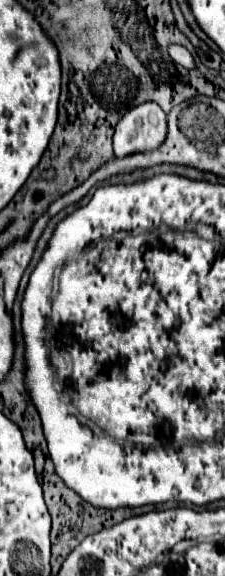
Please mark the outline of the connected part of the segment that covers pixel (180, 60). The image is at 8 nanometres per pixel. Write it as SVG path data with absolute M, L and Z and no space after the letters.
M169 44L167 52L169 52L169 56L171 56L173 62L177 62L177 64L181 64L181 66L185 66L185 68L195 68L193 56L191 56L183 46L179 46L179 44Z

